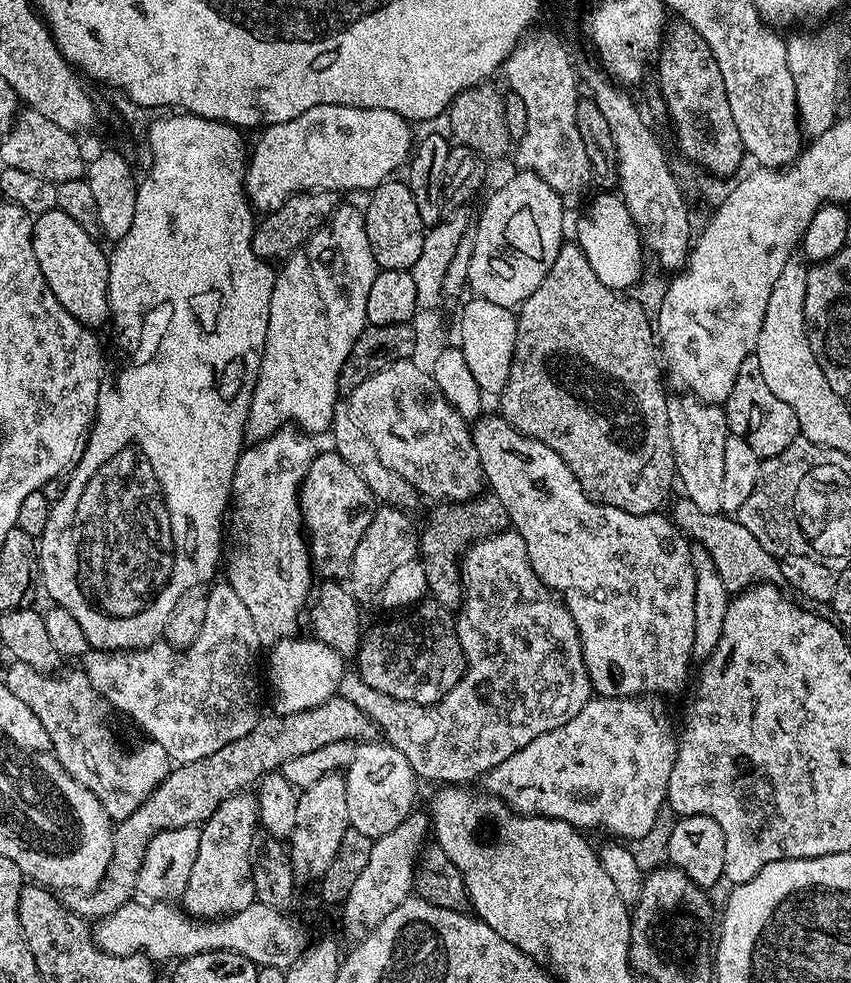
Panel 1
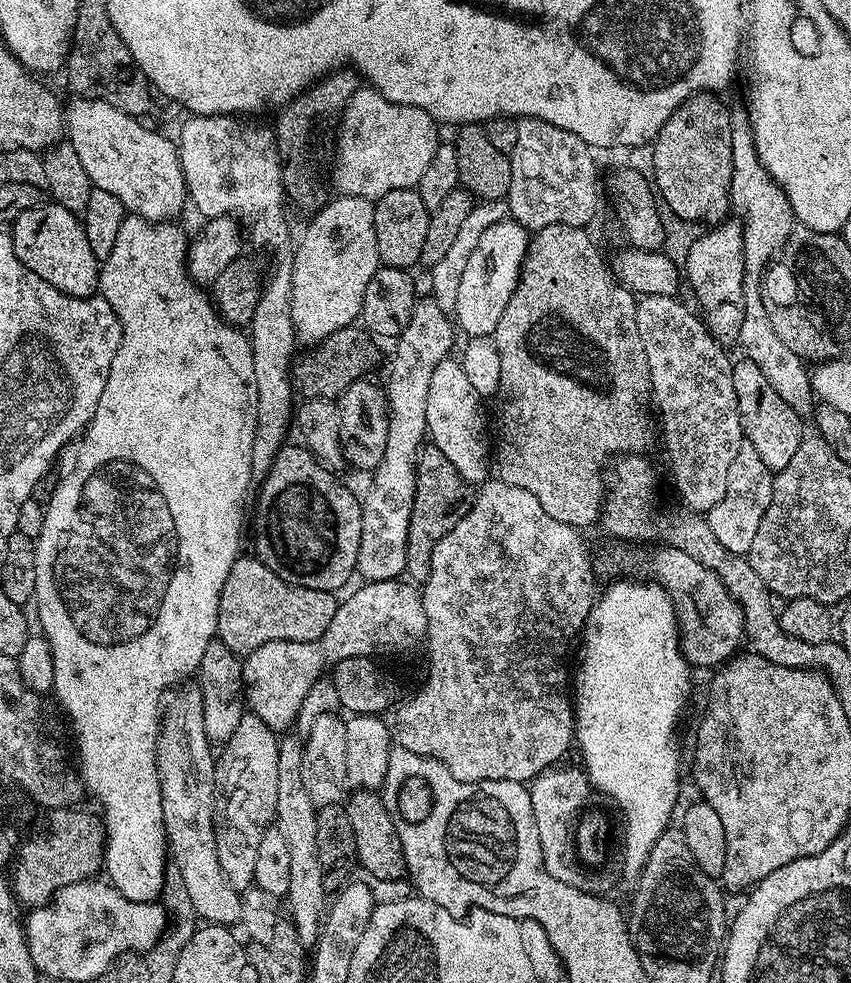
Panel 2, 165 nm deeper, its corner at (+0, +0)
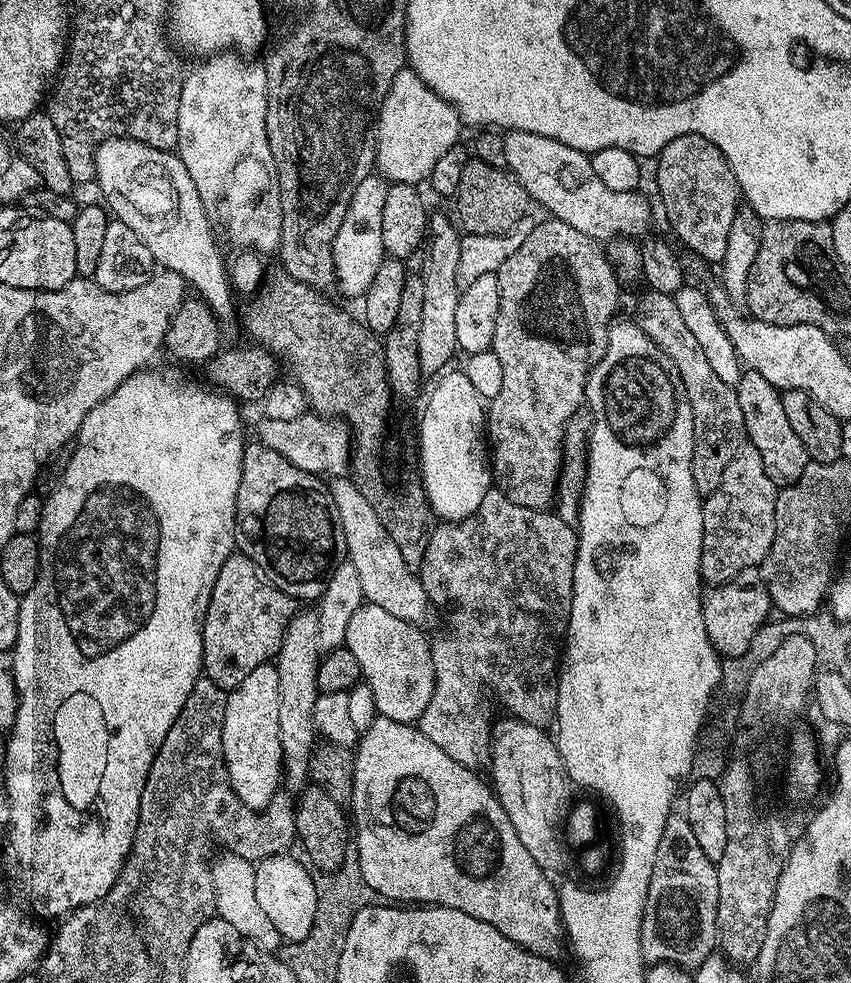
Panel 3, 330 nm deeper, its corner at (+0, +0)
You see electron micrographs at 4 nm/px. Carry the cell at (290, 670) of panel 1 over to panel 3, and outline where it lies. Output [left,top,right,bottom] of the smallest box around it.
[344,602,436,724]

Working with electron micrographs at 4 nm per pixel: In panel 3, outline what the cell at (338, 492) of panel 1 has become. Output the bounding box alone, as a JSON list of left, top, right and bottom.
[236,442,346,602]

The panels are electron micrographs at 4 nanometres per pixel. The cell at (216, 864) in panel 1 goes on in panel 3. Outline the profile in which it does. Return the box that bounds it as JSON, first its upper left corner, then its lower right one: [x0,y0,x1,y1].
[222,663,284,808]

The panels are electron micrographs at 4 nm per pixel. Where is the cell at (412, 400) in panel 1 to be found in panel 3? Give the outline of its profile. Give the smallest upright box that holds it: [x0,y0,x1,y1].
[259,410,352,478]

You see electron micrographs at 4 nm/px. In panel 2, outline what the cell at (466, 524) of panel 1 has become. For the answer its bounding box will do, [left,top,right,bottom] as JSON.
[405,443,473,586]

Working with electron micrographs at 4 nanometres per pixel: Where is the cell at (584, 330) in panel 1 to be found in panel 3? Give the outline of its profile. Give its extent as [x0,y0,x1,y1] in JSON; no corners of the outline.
[486,218,622,510]

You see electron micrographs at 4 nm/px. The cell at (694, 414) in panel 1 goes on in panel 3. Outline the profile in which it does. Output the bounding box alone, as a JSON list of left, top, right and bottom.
[634,291,746,498]

